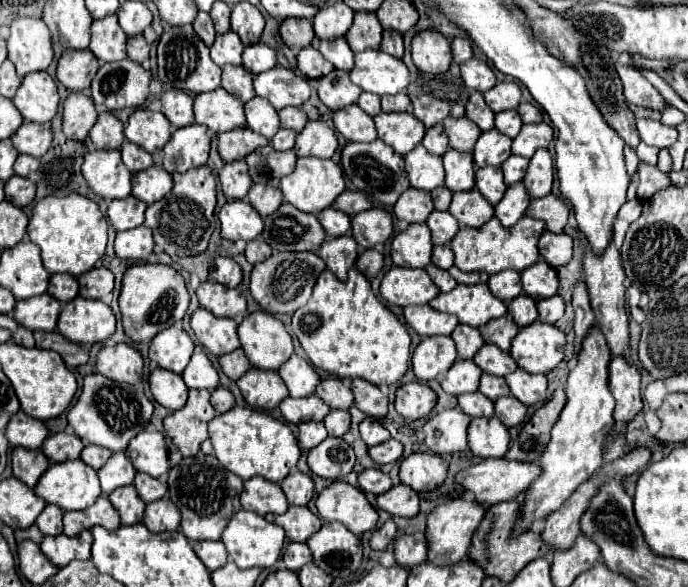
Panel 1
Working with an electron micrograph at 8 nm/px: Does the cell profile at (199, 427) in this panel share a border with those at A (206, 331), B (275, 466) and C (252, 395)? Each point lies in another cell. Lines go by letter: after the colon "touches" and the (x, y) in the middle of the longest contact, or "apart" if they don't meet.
A: apart
B: touches (207, 424)
C: apart

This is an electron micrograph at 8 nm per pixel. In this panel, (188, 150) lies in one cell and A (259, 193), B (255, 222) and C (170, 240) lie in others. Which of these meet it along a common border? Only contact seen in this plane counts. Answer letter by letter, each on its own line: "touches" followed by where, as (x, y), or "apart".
A: apart
B: apart
C: touches (188, 169)

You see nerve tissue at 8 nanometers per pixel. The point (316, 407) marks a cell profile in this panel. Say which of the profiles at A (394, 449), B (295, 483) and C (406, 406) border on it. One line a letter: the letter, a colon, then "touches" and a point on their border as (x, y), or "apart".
A: apart
B: apart
C: apart

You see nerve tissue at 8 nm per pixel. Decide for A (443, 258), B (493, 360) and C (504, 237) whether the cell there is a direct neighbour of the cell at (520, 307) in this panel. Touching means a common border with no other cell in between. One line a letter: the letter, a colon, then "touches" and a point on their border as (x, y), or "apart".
A: apart
B: apart
C: apart

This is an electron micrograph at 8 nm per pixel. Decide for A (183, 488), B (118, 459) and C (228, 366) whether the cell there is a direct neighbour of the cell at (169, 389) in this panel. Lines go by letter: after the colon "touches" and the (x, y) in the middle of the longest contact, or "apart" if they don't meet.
A: apart
B: apart
C: apart

